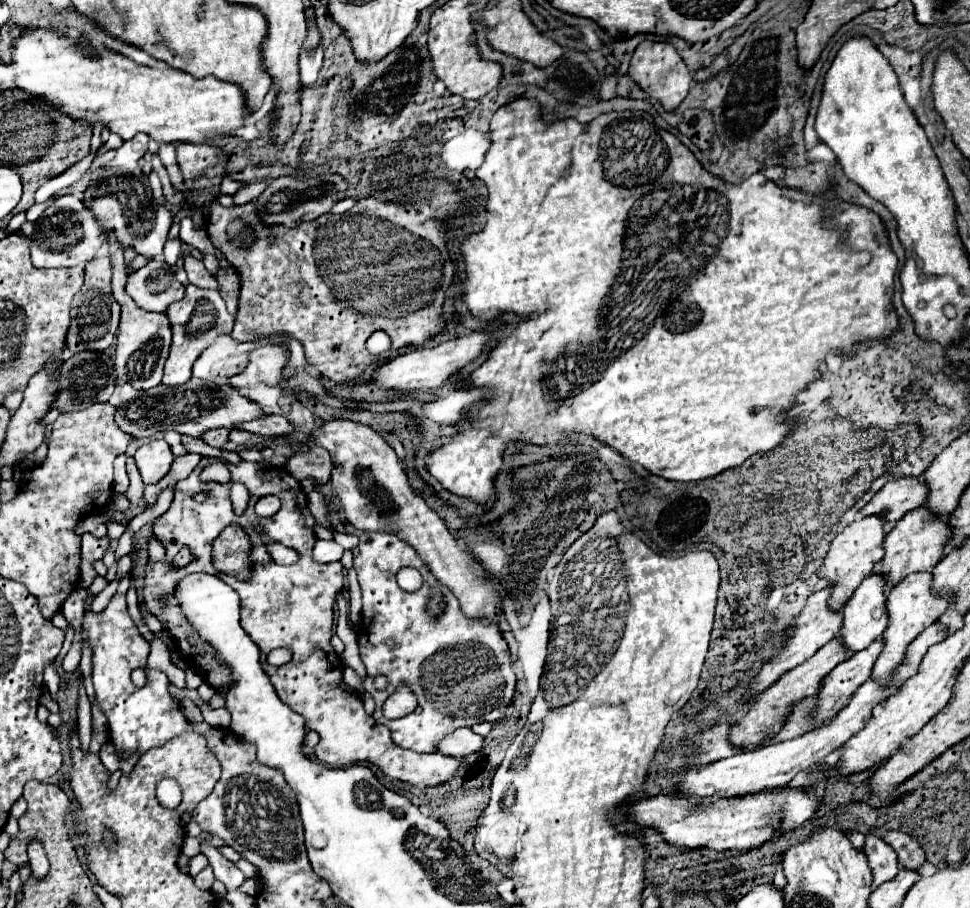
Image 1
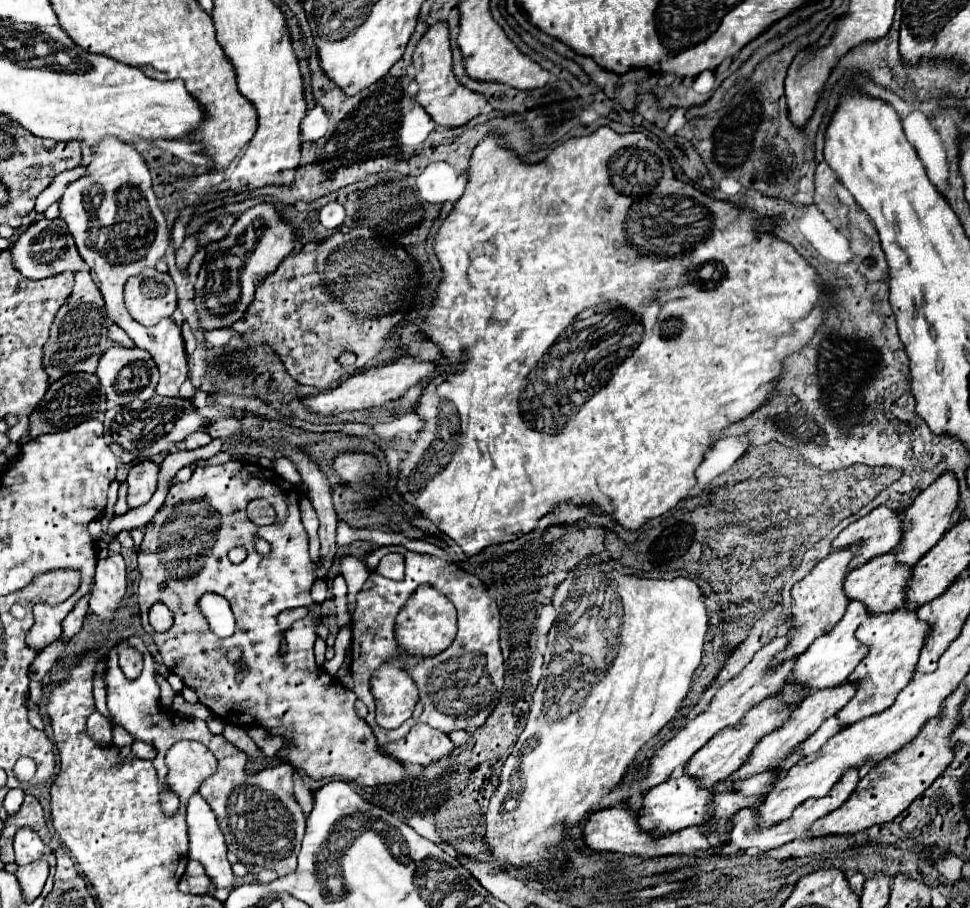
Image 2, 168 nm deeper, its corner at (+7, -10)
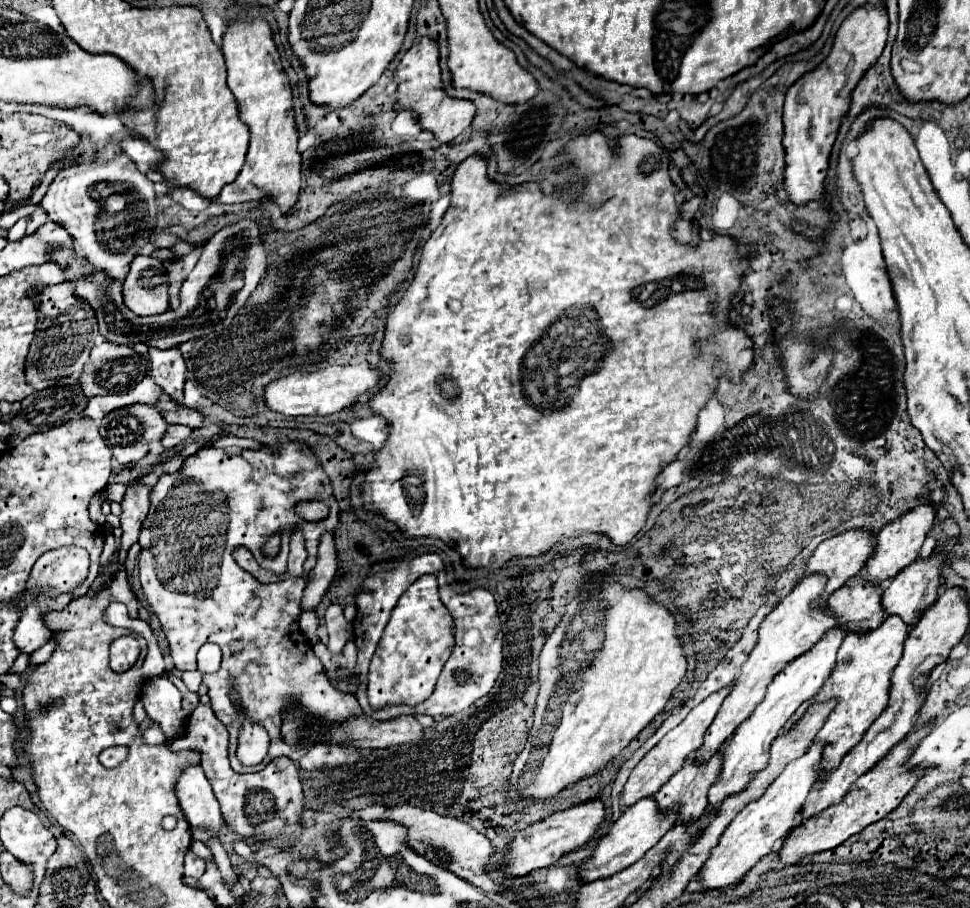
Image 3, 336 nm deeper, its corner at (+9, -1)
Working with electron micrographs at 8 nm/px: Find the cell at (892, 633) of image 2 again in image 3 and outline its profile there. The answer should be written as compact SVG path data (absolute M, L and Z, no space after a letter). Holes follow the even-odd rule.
M898 615L886 617L886 621L876 627L868 629L866 633L850 633L846 635L840 651L834 673L822 685L820 693L814 695L814 701L824 701L834 697L838 703L828 715L824 727L818 731L818 741L826 743L826 753L822 759L822 773L834 769L840 759L860 743L862 735L868 727L876 721L876 717L888 707L890 687L892 687L892 671L902 657L902 645L908 637L908 627Z

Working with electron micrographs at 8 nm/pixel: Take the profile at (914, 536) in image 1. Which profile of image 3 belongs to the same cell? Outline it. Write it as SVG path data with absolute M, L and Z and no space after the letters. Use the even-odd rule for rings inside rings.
M856 575L828 597L828 609L838 617L838 625L844 627L844 631L874 629L886 617L882 593L882 585Z

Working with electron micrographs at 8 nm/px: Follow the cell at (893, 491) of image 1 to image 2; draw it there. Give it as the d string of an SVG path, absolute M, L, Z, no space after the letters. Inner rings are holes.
M878 506L868 516L844 528L838 534L838 538L832 542L832 548L842 550L852 544L860 544L858 552L848 564L848 570L854 570L856 566L862 566L864 562L870 562L872 558L880 554L888 554L888 550L896 548L902 536L900 522L902 522L902 514L886 506Z

